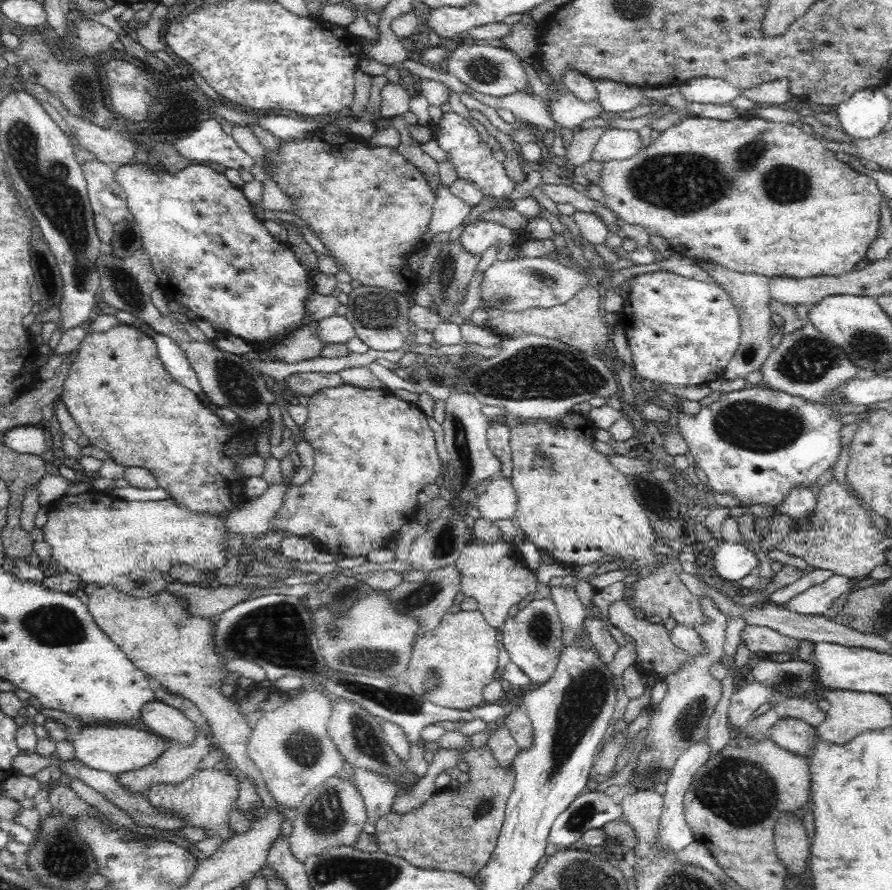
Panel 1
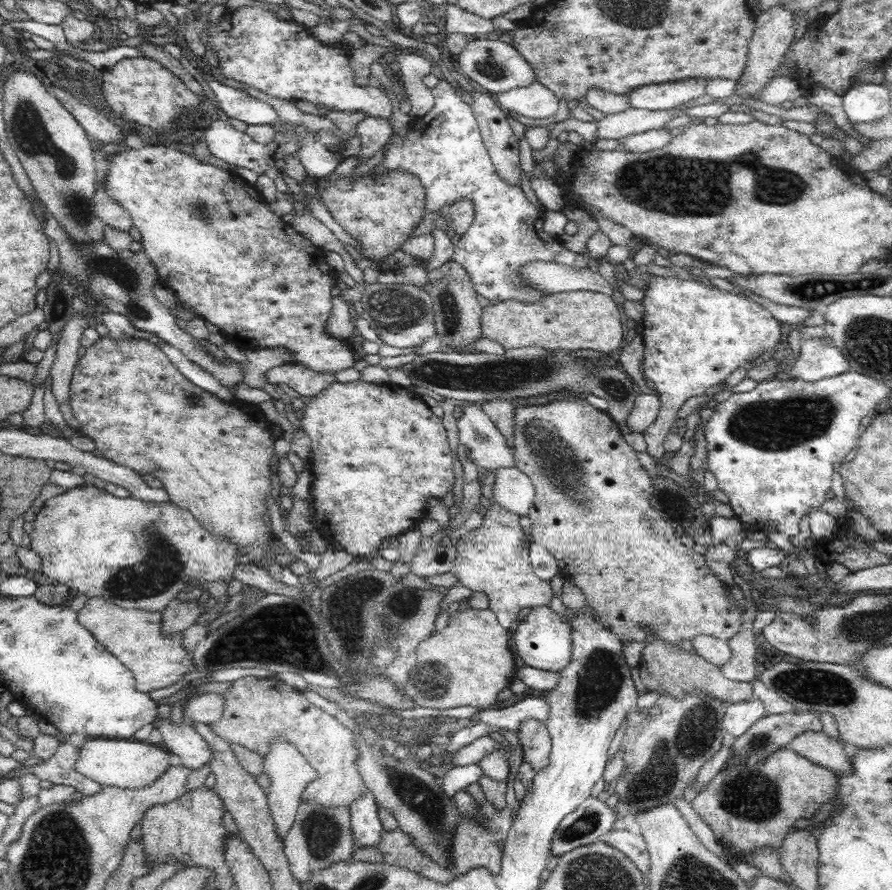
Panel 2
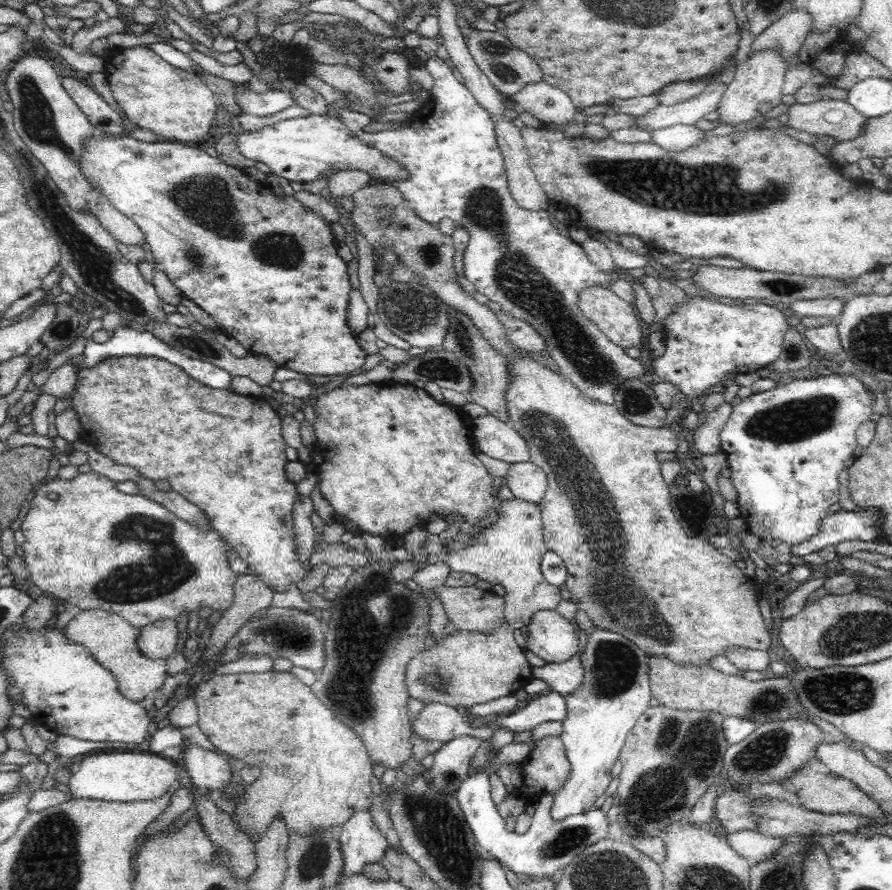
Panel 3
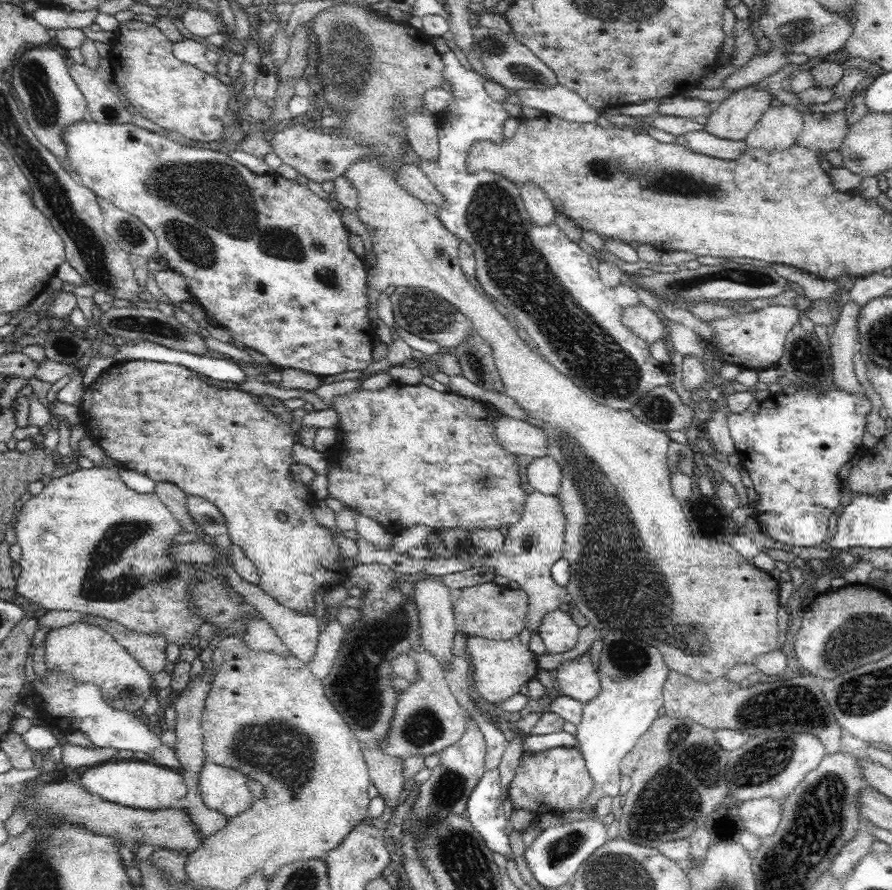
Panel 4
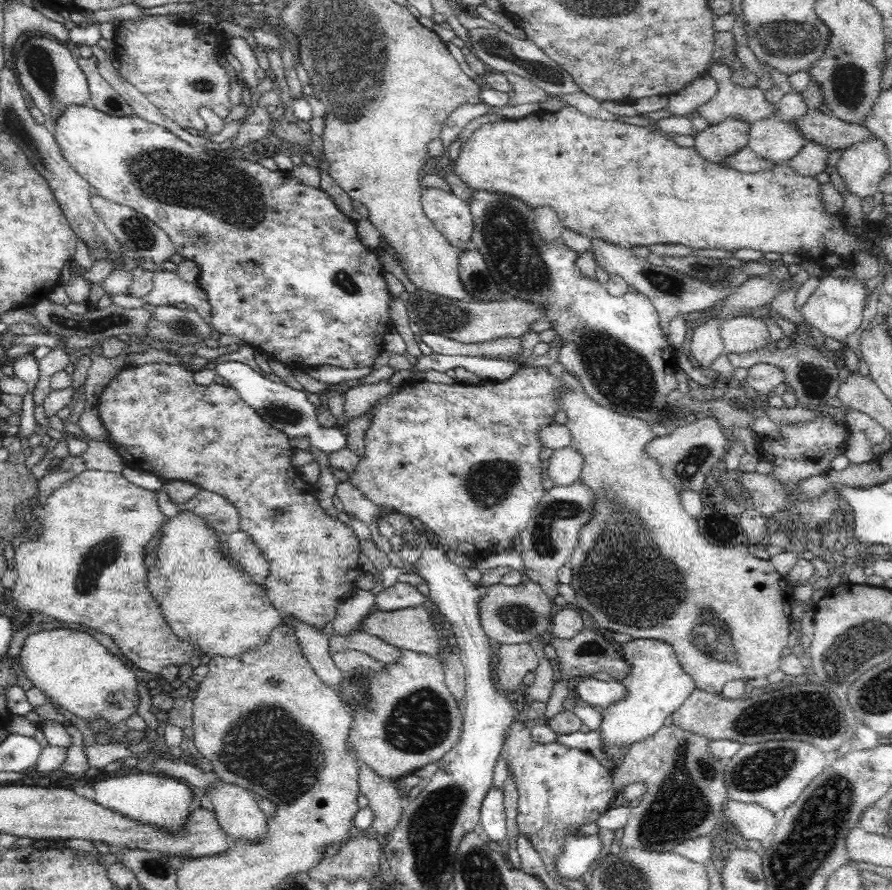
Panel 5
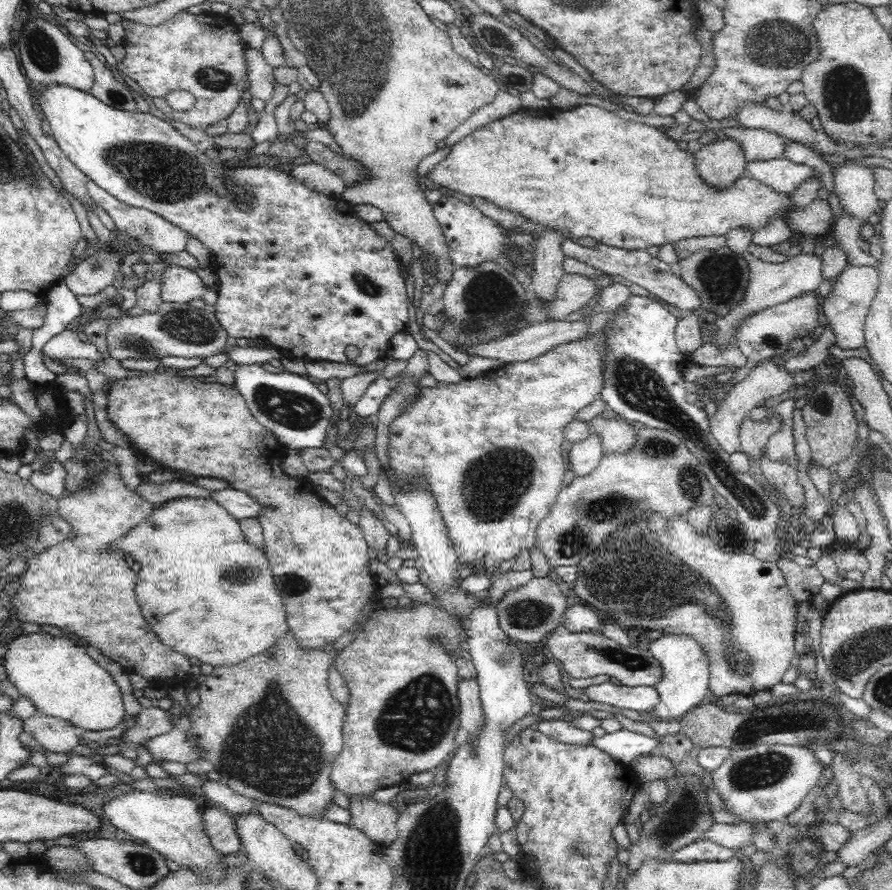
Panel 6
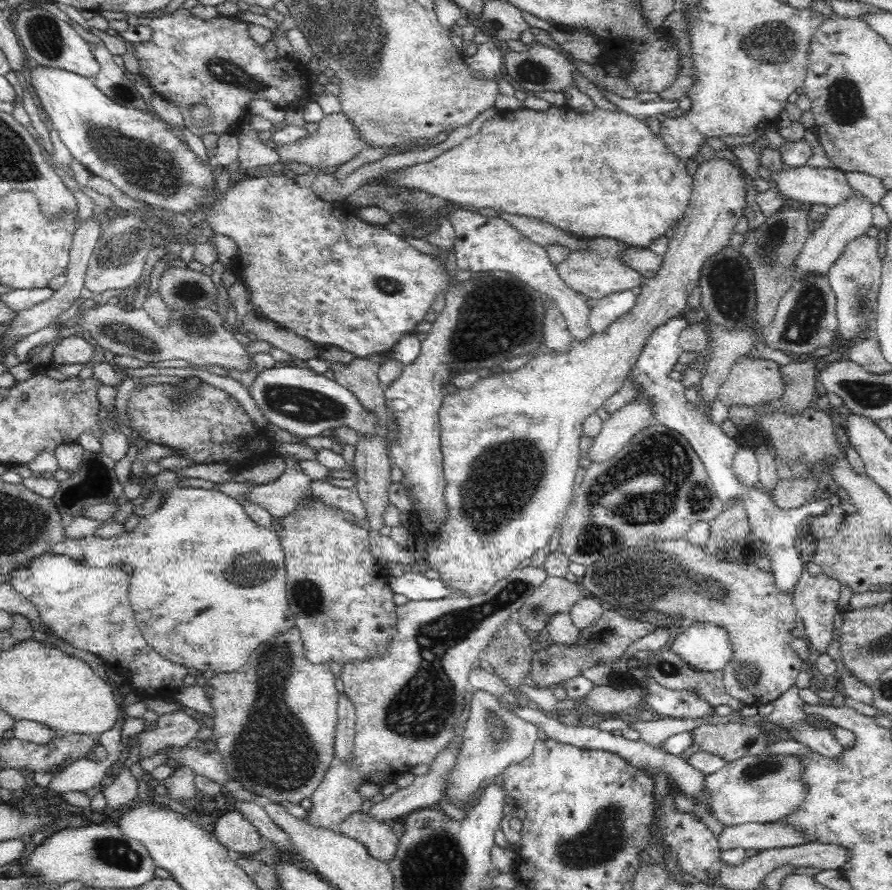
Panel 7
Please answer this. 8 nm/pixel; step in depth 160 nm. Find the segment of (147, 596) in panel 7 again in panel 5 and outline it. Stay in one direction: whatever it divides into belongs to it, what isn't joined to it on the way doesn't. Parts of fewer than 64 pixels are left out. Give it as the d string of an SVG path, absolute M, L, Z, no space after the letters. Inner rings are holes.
M179 514L167 522L164 522L159 538L154 567L148 572L148 587L152 589L152 595L160 601L164 617L170 624L174 633L184 641L200 648L205 654L212 658L214 656L236 656L244 649L260 648L266 644L268 636L274 628L283 624L281 614L274 608L262 586L256 586L254 576L246 574L239 568L235 560L230 562L223 559L217 552L217 540L222 537L225 542L227 535L216 532L207 524L195 516L195 514ZM236 563L238 570L231 566Z

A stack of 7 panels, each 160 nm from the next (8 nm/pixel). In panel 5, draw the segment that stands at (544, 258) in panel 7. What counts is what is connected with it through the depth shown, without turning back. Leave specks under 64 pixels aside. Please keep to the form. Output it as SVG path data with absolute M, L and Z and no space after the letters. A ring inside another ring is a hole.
M421 186L422 202L426 217L448 238L458 245L460 252L470 246L472 215L466 201L440 188Z

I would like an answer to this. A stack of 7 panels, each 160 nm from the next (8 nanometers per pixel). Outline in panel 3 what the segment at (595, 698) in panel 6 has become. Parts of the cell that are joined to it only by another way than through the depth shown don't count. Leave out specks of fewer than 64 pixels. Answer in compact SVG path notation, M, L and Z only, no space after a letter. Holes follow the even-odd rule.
M583 630L578 632L579 648L578 654L563 664L546 664L540 668L532 667L532 680L542 680L562 697L572 694L582 681L584 671L580 666L580 654L588 646L588 635Z

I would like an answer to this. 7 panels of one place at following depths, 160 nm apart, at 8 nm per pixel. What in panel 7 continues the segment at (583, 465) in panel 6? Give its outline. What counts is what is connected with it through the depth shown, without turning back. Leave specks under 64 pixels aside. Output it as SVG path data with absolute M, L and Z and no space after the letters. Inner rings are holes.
M645 404L624 405L603 421L600 431L592 438L592 445L583 455L596 464L612 458L638 430L654 424Z

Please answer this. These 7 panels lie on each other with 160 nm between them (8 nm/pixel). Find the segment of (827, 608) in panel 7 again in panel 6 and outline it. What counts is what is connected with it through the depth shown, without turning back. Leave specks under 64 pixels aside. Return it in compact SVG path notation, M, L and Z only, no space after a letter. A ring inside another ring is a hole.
M784 557L779 558L776 563L782 569L796 602L819 599L820 588L825 579L815 566L798 566Z

